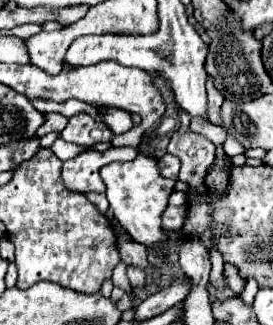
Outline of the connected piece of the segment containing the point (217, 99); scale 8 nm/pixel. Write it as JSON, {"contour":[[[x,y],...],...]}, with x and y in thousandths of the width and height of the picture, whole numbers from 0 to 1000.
{"contour":[[[769,234],[755,246],[755,283],[762,283],[762,369],[777,382],[806,382],[806,326],[821,314],[821,295],[791,277],[784,246]]]}

